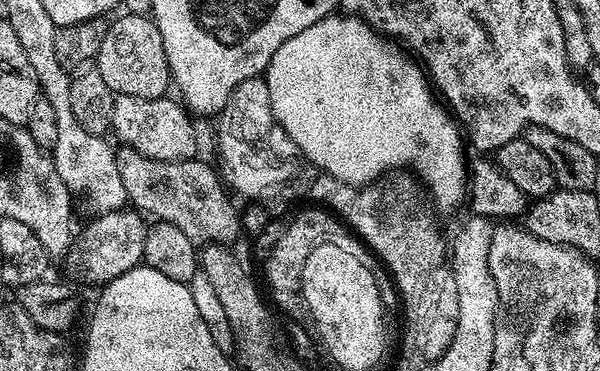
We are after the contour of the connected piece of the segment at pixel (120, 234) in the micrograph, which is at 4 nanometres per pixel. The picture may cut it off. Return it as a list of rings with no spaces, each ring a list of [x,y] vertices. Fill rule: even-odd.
[[[119,209],[116,211],[101,211],[84,227],[84,232],[79,232],[78,238],[74,243],[74,255],[80,262],[80,275],[88,283],[96,283],[95,285],[103,285],[108,283],[114,277],[118,277],[122,273],[126,273],[132,267],[141,266],[144,258],[144,249],[146,245],[146,233],[149,224],[144,223],[145,216],[135,209]]]

